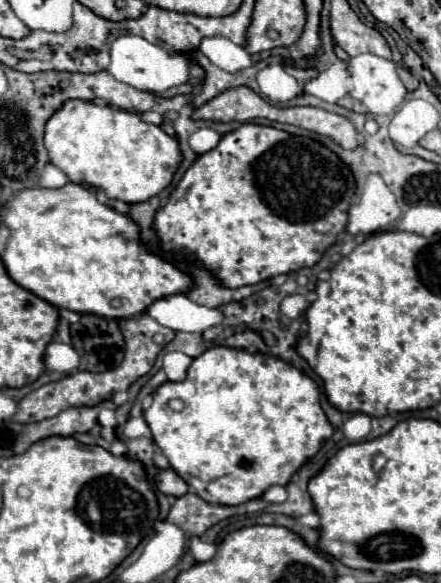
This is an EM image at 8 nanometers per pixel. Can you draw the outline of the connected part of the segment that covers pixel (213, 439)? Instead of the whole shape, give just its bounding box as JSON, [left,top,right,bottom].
[145,347,333,505]

